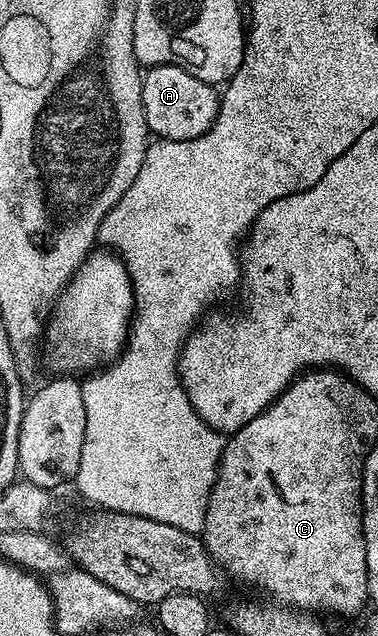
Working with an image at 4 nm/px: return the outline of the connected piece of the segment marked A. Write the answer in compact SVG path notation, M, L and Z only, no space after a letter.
M152 65L143 73L141 103L147 128L156 138L165 141L193 139L209 131L219 114L219 98L216 86L189 75L189 71L176 65Z

